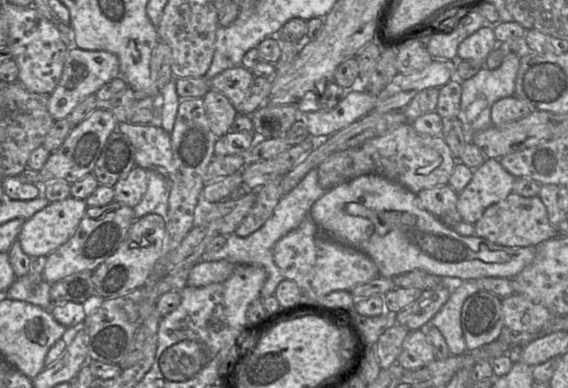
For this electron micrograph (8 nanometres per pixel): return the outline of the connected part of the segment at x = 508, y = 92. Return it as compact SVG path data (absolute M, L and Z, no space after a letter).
M521 56L503 59L502 64L494 70L483 67L472 78L462 81L461 104L457 119L461 122L464 135L471 141L472 136L490 128L492 124L491 109L493 104L515 95L515 81L520 67Z

